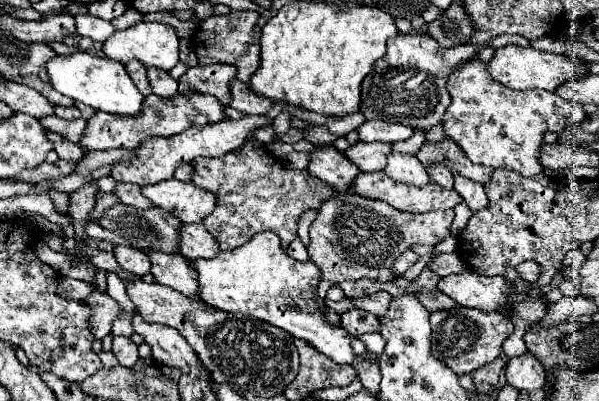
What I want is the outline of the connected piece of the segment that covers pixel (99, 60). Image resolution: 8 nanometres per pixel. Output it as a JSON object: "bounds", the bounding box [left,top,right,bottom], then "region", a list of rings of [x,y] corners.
{"bounds":[46,51,144,115],"region":[[[76,51],[72,55],[56,55],[46,63],[46,75],[50,85],[80,103],[90,105],[96,111],[116,113],[116,115],[138,115],[144,95],[136,89],[130,75],[126,73],[120,61],[112,61],[108,57],[98,57],[86,51]]]}

